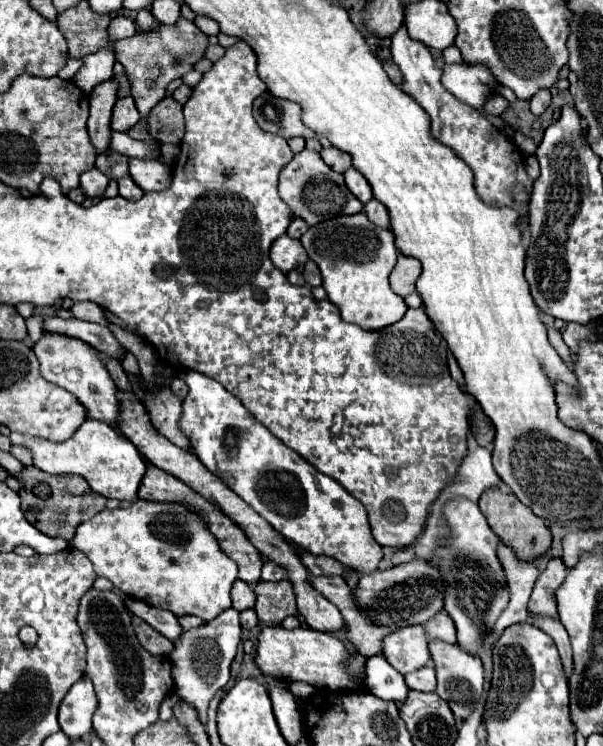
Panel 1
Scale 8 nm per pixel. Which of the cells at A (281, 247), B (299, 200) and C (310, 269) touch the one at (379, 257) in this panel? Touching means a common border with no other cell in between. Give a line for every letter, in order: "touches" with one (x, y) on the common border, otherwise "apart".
A: touches (303, 248)
B: touches (336, 216)
C: touches (318, 268)

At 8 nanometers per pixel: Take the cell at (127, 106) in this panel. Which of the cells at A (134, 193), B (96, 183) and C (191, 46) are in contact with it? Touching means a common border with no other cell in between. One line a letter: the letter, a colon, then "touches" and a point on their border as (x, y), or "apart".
A: apart
B: apart
C: touches (137, 111)

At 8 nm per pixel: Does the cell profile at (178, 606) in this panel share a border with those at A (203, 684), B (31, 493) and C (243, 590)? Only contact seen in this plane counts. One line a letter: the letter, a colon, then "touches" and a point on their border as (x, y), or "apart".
A: touches (219, 614)
B: touches (84, 521)
C: touches (230, 592)

